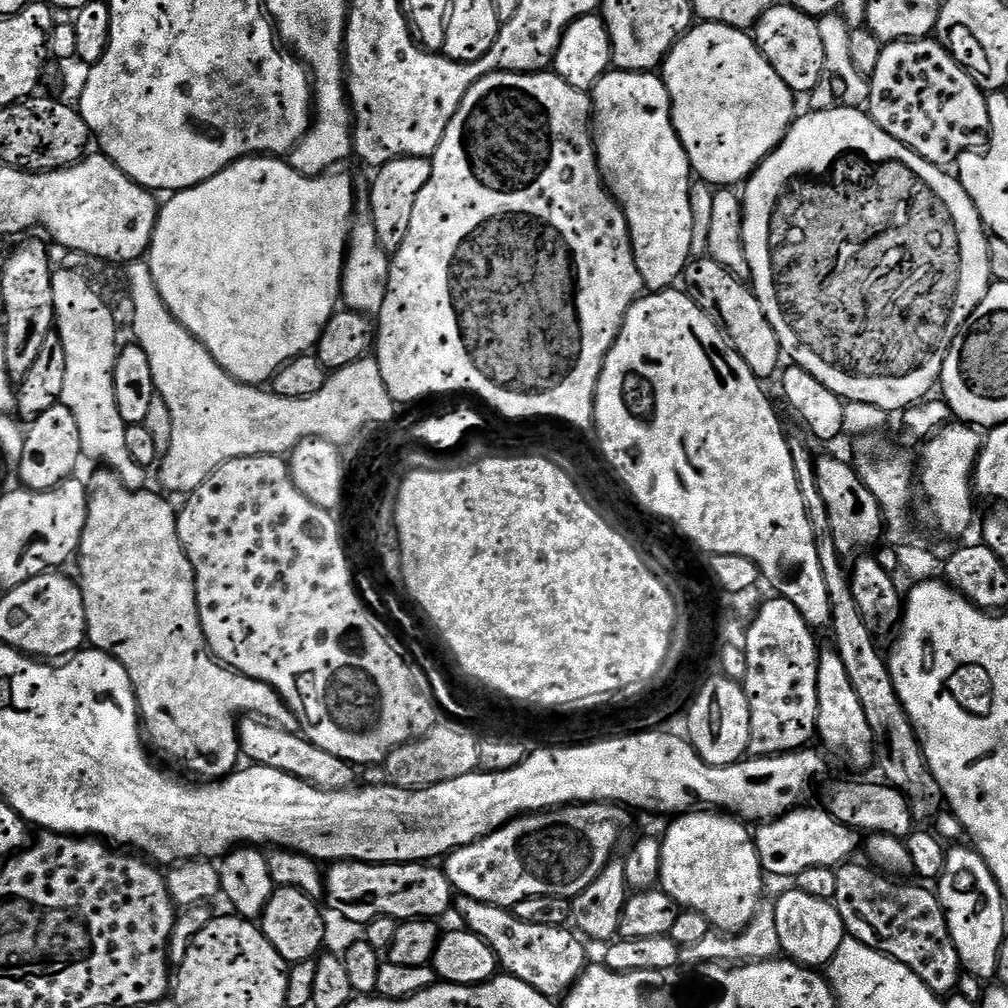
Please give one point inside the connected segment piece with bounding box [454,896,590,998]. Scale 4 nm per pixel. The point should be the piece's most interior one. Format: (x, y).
(550, 957)

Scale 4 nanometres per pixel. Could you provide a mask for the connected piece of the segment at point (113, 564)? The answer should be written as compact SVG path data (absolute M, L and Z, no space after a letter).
M99 470L92 476L88 484L88 517L86 518L86 530L82 530L80 539L80 576L78 583L82 590L82 598L86 606L86 626L88 627L87 643L100 652L109 652L130 674L132 688L136 691L136 704L140 707L140 719L142 721L142 732L150 741L151 747L165 752L176 764L181 764L188 772L193 772L193 777L203 778L205 781L222 780L231 772L237 771L242 760L240 751L240 733L238 731L238 717L241 714L251 714L270 720L279 728L296 730L301 727L300 720L294 713L292 707L286 703L266 682L250 678L241 672L235 672L227 664L220 663L211 650L208 649L206 634L202 630L202 622L198 614L198 598L196 597L196 579L194 578L194 566L190 558L186 558L186 550L182 550L182 542L178 538L178 526L176 517L178 513L170 506L167 495L153 490L137 490L127 488L118 478L118 474L107 470Z

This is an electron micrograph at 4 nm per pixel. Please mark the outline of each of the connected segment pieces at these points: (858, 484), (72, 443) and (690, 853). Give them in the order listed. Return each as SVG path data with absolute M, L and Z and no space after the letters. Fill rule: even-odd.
M821 455L816 461L816 477L818 494L822 494L822 502L826 502L826 514L830 514L830 530L834 530L834 546L838 546L841 557L852 558L875 549L886 532L884 515L874 494L870 494L870 490L862 482L859 471L836 456Z
M62 403L46 410L42 418L31 421L24 433L24 440L25 450L22 451L19 483L30 492L45 492L56 488L75 473L72 471L82 461L78 422L74 422L74 414L70 414L70 410L66 410Z
M689 810L683 814L677 815L673 820L676 821L669 826L668 833L662 836L662 874L660 875L659 887L681 909L689 912L698 912L705 916L709 922L712 923L715 931L725 934L741 932L743 928L756 917L756 913L759 912L762 907L762 901L760 901L760 899L764 896L764 880L766 881L766 873L764 867L760 864L758 850L756 849L756 841L753 833L750 831L749 825L736 816L725 814L720 810Z

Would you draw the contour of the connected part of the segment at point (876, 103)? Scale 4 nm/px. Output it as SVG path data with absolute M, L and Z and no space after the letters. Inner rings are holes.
M925 38L923 40L893 40L884 44L882 58L878 58L878 66L870 78L870 98L866 105L866 111L868 115L872 117L875 124L882 126L882 130L886 130L886 134L890 134L890 138L898 138L898 142L902 142L902 146L914 150L922 158L926 158L926 162L930 162L934 166L945 170L951 169L953 165L955 165L956 159L962 154L983 149L985 145L987 145L988 135L990 134L988 96L977 86L969 72L952 57L951 52L935 38Z

